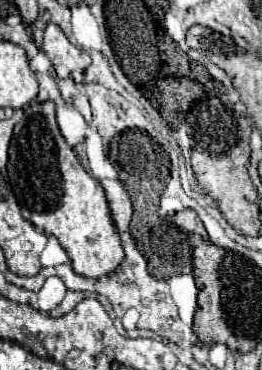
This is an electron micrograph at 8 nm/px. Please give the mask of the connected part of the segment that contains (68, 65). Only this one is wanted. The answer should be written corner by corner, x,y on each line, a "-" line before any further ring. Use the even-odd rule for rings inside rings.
48,23
44,29
44,43
42,43
42,51
50,57
50,61
54,63
54,69
58,73
58,77
68,77
74,71
82,73
88,65
90,65
90,55
78,47
74,47
64,31
54,25

